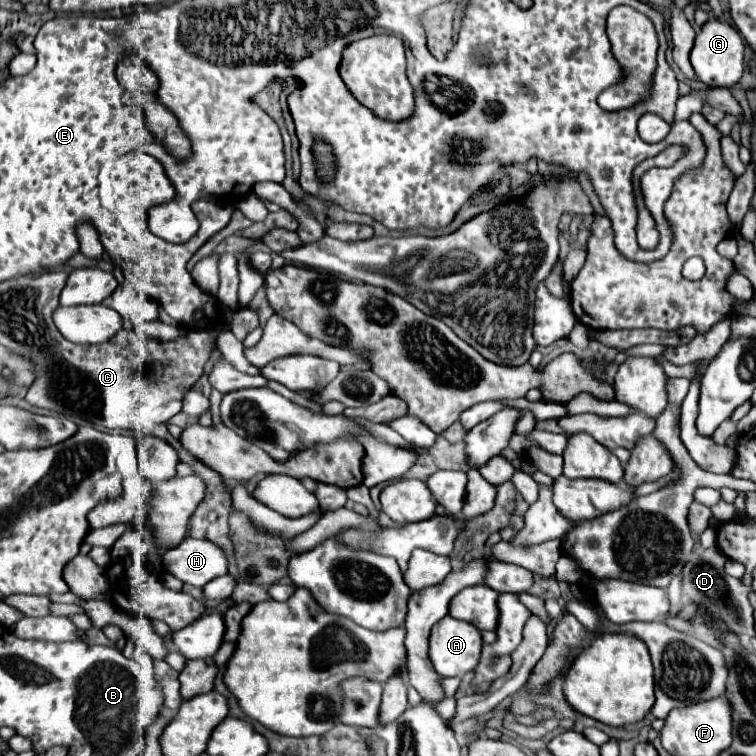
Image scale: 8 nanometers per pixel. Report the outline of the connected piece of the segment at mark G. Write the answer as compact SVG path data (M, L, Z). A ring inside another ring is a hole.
M715 18L707 20L701 32L697 34L695 46L691 50L691 64L695 68L697 78L707 86L725 86L725 88L735 86L743 74L743 48L745 44L737 28Z

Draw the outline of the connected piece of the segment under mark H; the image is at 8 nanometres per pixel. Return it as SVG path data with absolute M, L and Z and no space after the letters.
M185 538L179 546L167 550L163 566L185 584L205 586L209 580L227 574L229 562L223 548L217 544L209 540Z

